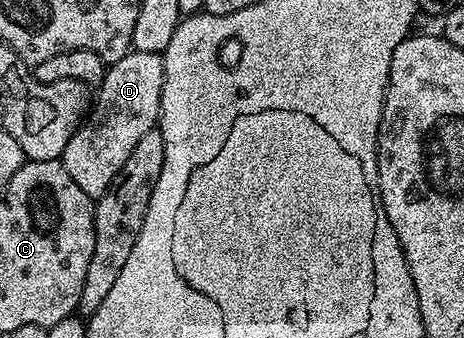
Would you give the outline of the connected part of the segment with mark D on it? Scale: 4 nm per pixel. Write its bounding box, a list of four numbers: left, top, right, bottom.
[62,49,164,201]

